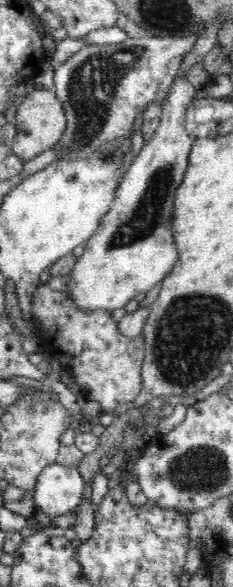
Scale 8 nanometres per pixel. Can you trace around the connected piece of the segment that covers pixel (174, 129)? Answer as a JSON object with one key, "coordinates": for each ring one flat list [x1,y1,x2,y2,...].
{"coordinates":[[185,77,175,79,168,90,167,98,162,105,162,117,155,134,152,134,151,140,142,146,130,168,119,180,114,198,111,200,111,210,99,218,98,229,89,240,86,240,83,254,76,259,67,289,79,309,85,311,123,309,137,294,151,290,161,283,166,274,171,272,175,262,178,262,179,255,171,233,171,214,174,211,175,190,181,184,183,174,186,174,189,154,195,141,186,131,185,120,187,106,196,96,197,90]]}

